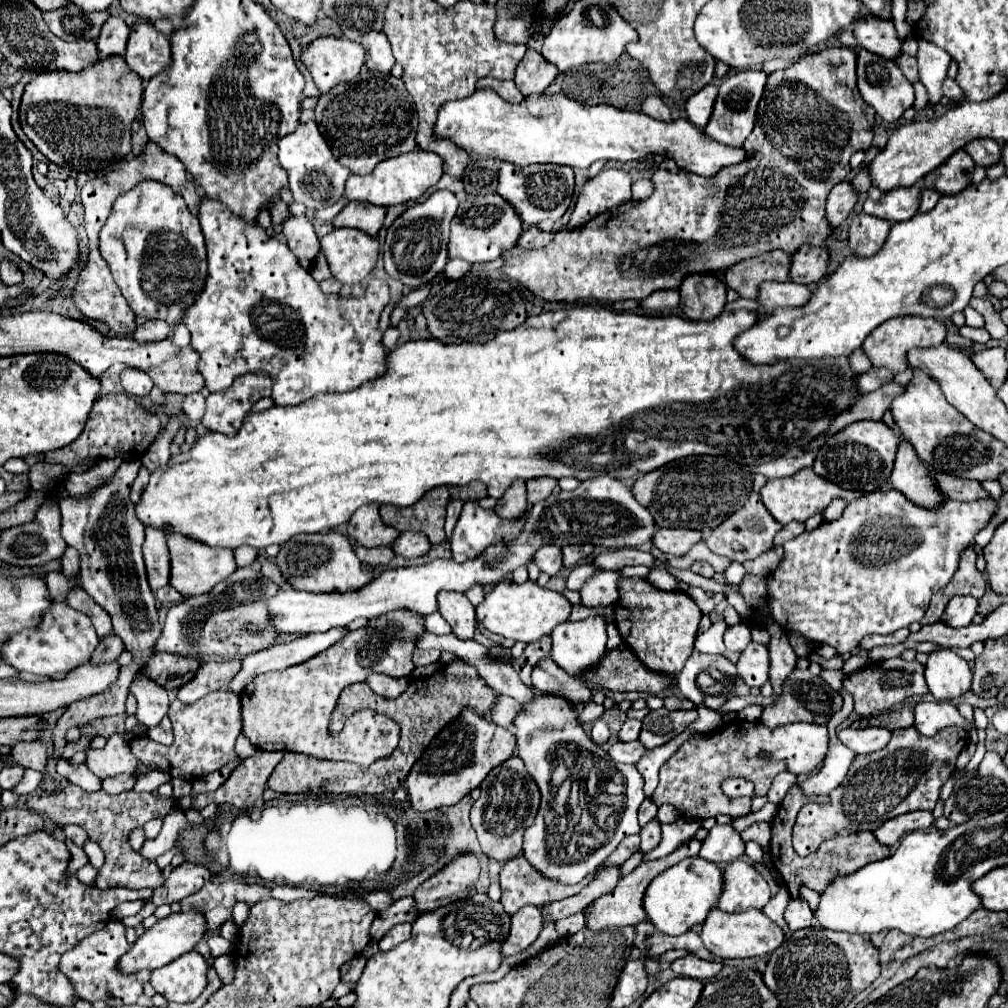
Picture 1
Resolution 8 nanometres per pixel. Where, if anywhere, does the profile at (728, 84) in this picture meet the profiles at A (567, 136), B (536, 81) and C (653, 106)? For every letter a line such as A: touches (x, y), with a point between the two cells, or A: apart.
A: touches (720, 142)
B: apart
C: apart

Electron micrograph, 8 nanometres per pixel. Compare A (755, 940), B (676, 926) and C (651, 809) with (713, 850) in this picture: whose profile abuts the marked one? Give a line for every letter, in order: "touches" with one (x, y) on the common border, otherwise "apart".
A: apart
B: touches (706, 859)
C: apart

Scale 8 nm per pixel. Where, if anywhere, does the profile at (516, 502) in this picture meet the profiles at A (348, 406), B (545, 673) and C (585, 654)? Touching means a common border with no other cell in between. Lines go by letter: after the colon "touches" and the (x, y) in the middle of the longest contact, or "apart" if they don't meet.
A: touches (510, 485)
B: apart
C: apart

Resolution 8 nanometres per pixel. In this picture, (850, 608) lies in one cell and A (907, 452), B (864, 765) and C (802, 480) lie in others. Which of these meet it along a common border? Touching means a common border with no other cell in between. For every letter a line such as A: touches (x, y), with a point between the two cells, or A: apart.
A: touches (912, 501)
B: apart
C: touches (858, 498)

